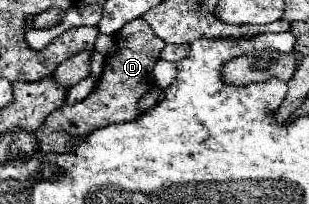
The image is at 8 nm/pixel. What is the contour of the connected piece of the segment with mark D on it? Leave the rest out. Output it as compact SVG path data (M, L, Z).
M133 19L123 29L119 29L113 39L119 45L119 51L111 55L105 61L105 71L101 75L101 83L97 89L89 95L89 99L83 99L75 105L63 105L55 109L43 125L37 129L39 133L39 147L43 151L69 151L75 141L83 141L83 137L93 131L93 127L107 127L111 123L121 121L133 121L139 117L137 101L155 87L153 79L153 65L157 63L159 51L165 47L165 43L153 33L147 21Z

